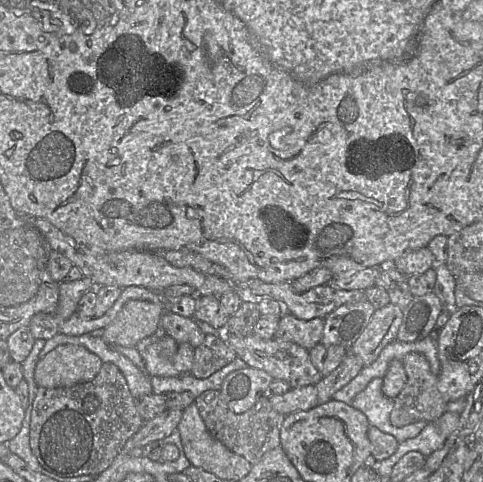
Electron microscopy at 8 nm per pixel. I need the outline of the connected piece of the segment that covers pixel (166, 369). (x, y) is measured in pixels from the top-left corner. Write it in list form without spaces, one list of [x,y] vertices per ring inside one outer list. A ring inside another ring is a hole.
[[[159,328],[155,334],[142,339],[135,348],[151,377],[176,377],[182,375],[173,365],[177,346],[178,343]]]

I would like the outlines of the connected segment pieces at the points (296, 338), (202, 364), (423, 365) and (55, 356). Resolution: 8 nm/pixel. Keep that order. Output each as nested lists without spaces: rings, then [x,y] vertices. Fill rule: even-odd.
[[[285,312],[279,319],[273,338],[293,342],[309,351],[321,342],[324,320],[323,318],[302,320]]]
[[[207,334],[203,343],[195,348],[191,374],[198,379],[208,378],[236,357],[224,339]]]
[[[410,352],[402,358],[407,381],[399,395],[394,398],[394,408],[390,414],[390,423],[395,427],[404,427],[418,421],[428,423],[439,419],[447,410],[447,401],[438,389],[438,377],[431,372],[428,360],[418,352]]]
[[[62,344],[36,364],[34,380],[38,387],[73,386],[93,379],[103,362],[81,345]]]

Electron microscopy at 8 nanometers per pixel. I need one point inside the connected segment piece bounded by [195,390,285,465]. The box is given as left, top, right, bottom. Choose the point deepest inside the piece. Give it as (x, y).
(251, 434)

